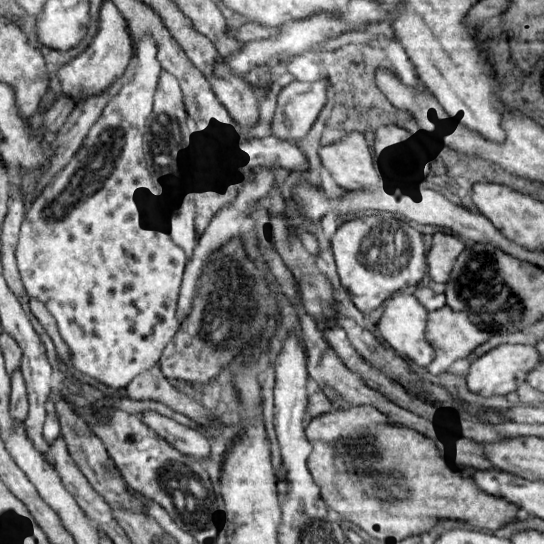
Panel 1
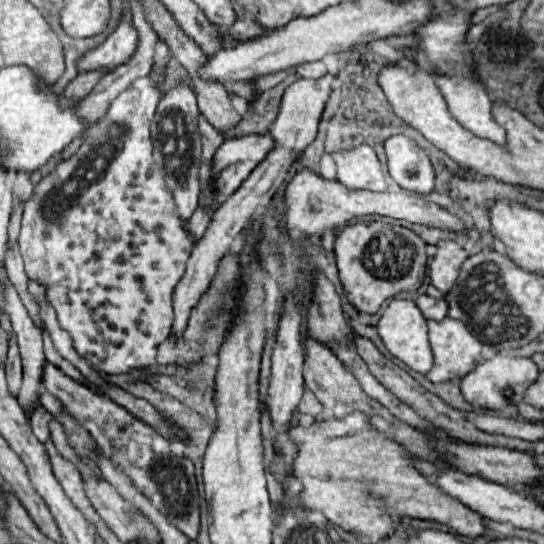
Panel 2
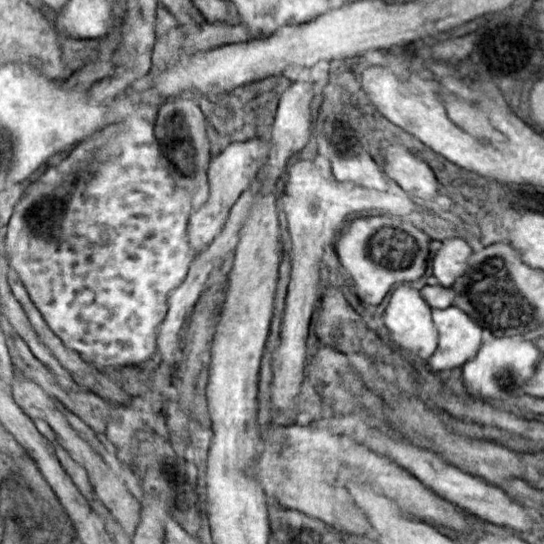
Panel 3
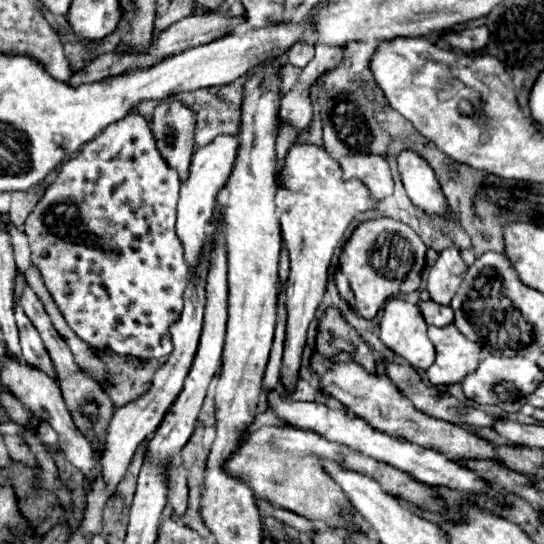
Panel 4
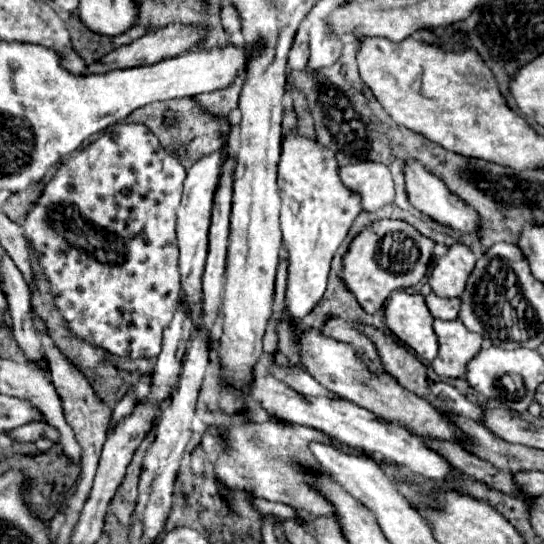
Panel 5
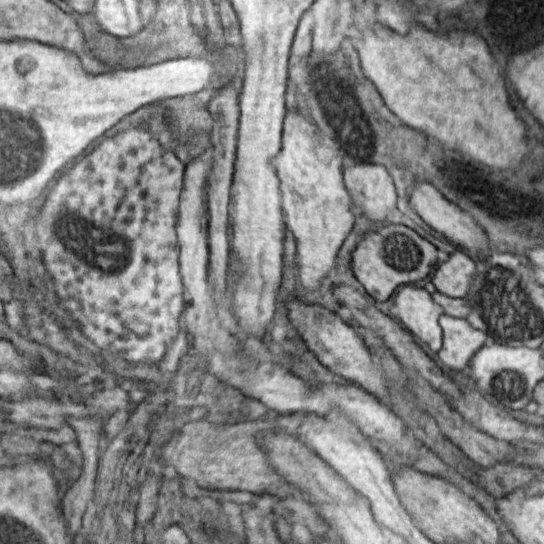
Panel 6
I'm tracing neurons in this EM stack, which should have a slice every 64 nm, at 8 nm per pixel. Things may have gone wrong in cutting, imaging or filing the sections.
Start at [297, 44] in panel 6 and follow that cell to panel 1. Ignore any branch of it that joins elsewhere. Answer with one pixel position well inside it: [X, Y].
[302, 69]

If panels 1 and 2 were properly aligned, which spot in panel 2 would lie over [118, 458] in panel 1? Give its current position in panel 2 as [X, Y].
[108, 449]

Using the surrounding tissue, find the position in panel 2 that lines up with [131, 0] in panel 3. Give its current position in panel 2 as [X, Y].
[133, 0]

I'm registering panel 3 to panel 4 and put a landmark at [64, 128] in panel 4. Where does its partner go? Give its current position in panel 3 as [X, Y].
[57, 126]

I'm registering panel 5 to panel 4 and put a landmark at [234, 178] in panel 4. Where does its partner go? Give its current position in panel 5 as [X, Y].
[238, 183]

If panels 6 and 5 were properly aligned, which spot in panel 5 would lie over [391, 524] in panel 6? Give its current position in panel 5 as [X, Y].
[400, 533]

